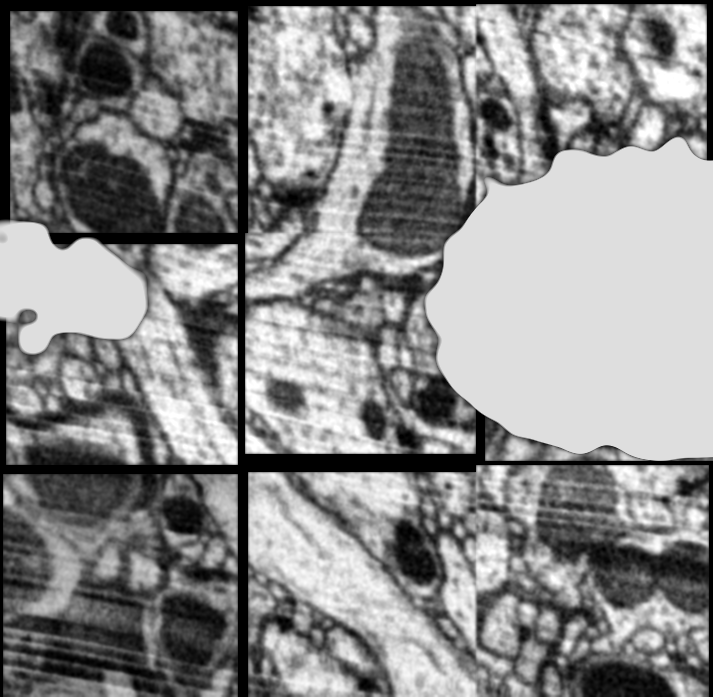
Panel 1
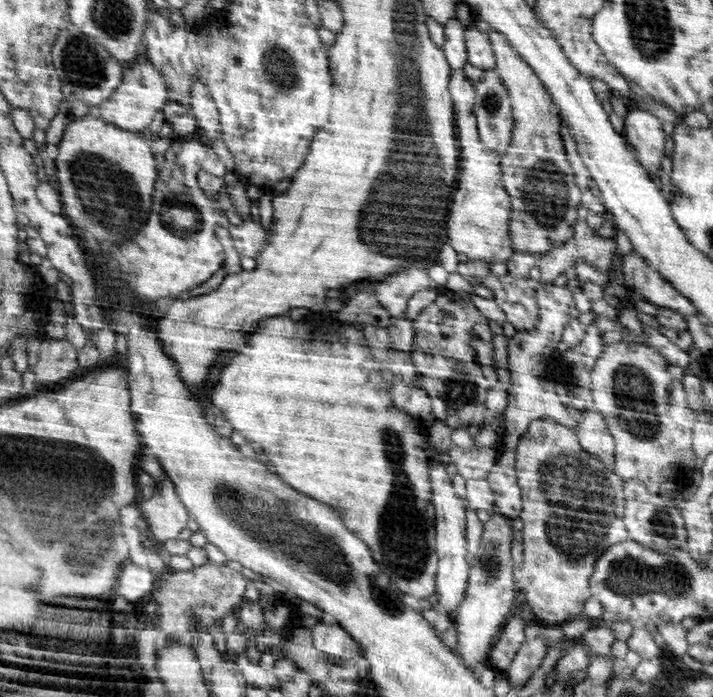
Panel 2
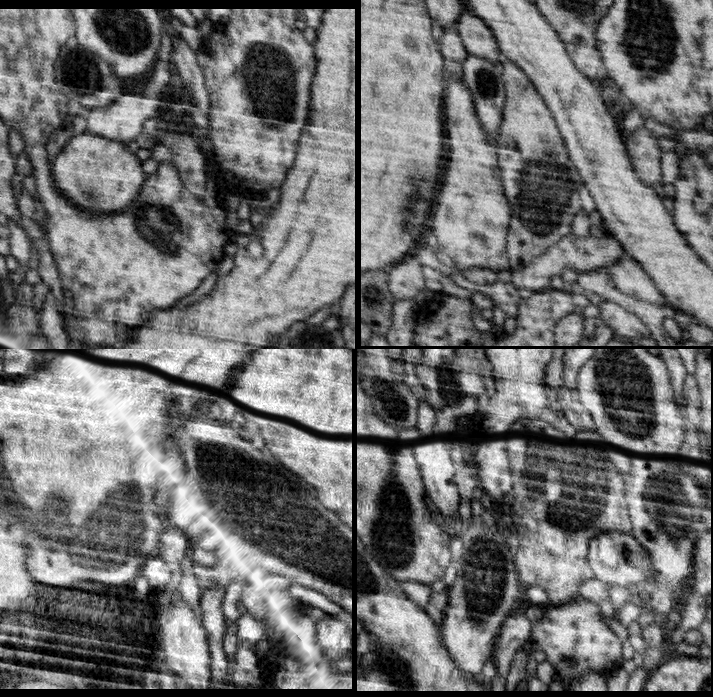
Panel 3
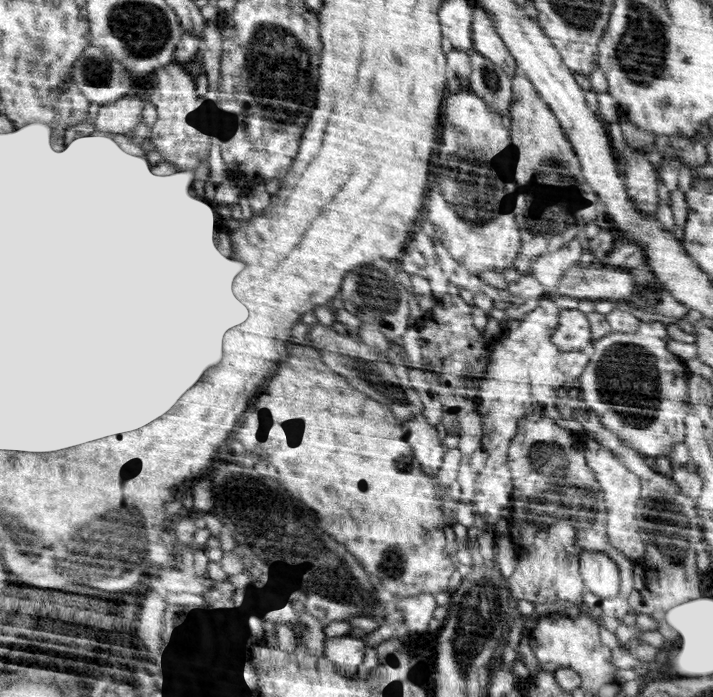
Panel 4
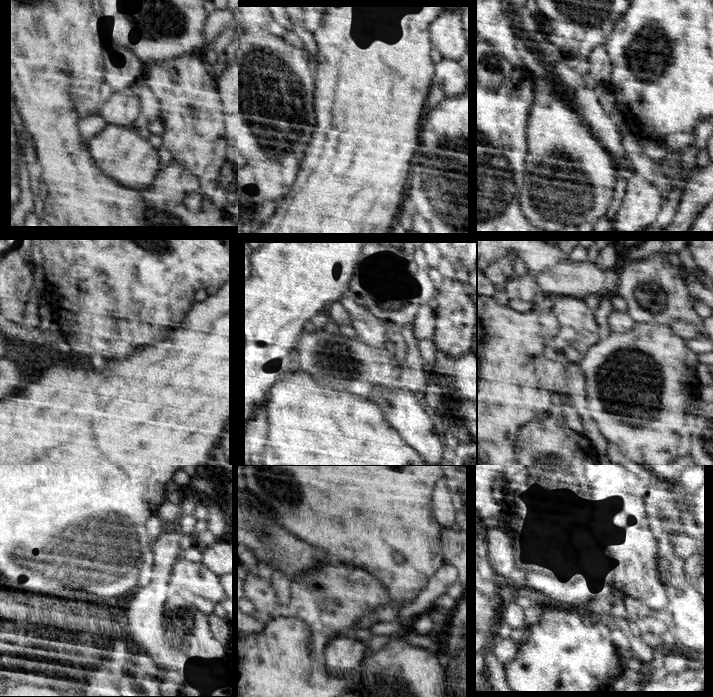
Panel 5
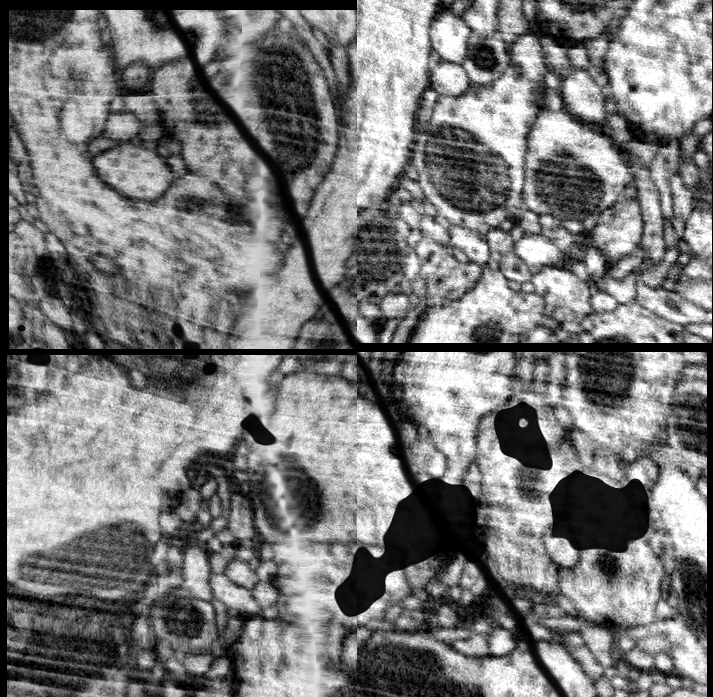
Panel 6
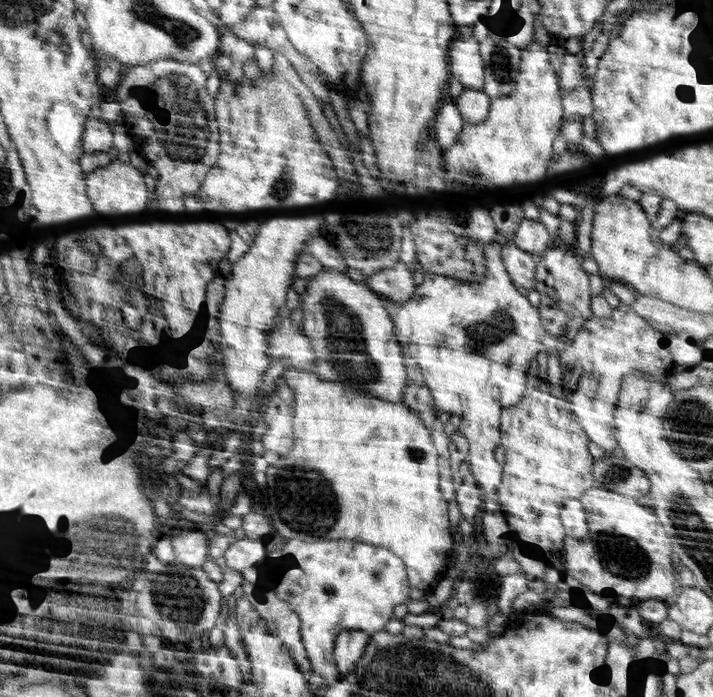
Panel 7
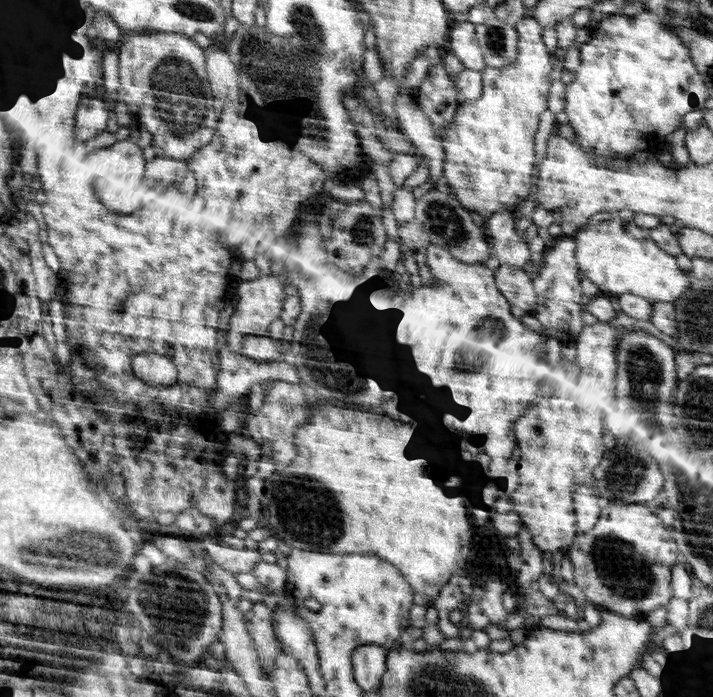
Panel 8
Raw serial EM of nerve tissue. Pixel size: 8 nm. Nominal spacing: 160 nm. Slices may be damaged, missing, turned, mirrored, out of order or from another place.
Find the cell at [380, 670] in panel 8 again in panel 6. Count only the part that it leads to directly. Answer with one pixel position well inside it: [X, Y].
[356, 650]

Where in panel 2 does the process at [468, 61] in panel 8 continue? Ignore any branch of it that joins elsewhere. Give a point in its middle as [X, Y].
[441, 1]

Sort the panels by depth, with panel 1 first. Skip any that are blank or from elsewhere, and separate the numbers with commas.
1, 2, 3, 4, 5, 6, 7, 8

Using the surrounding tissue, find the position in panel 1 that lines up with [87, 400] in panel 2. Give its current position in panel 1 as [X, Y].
[112, 403]

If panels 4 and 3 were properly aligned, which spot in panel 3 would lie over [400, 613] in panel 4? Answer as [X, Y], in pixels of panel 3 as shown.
[399, 598]

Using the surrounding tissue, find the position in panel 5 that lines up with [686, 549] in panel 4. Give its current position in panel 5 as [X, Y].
[687, 544]

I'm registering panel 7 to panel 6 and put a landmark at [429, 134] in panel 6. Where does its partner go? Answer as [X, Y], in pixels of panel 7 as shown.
[447, 169]

